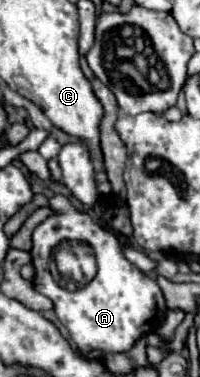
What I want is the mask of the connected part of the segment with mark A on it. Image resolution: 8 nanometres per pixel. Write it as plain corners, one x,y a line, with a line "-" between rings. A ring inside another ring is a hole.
65,196
51,198
49,208
53,210
53,216
45,218
33,230
33,248
29,252
35,268
35,290
53,300
59,322
69,330
71,340
83,354
91,350
127,352
143,334
155,332
165,320
167,306
159,284
123,256
121,242
113,232
103,230
87,214
77,212
-
61,240
81,240
95,246
97,276
81,290
69,292
59,288
47,270
49,254

